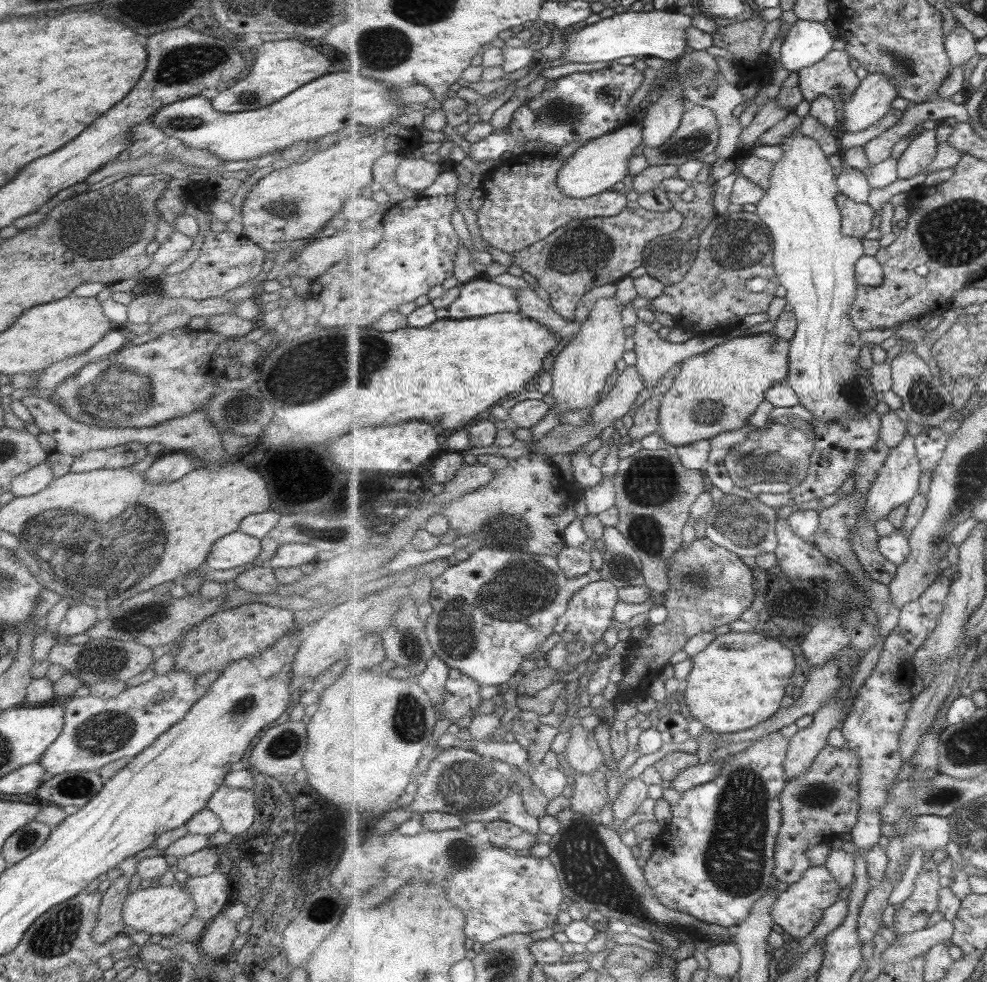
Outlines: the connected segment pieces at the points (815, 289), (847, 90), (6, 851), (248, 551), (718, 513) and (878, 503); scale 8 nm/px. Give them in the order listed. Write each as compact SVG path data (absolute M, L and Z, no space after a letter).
M796 130L784 144L786 156L776 163L772 186L767 196L757 206L756 212L774 234L777 242L775 265L781 284L786 288L788 302L794 308L799 320L795 340L791 342L792 370L789 383L798 392L801 403L824 422L838 422L842 418L858 420L878 408L881 394L870 380L870 371L860 366L865 341L862 330L854 325L852 306L860 288L857 280L858 262L866 256L864 242L854 236L847 236L844 228L845 214L842 213L837 197L841 193L836 170L830 164L822 144Z
M846 48L833 50L822 62L800 71L805 99L812 104L826 94L836 101L850 102L863 82L850 66L850 57Z
M34 820L14 832L5 841L1 850L1 855L8 862L8 867L20 862L20 860L40 848L50 837L51 830L46 824Z
M240 530L222 535L208 557L205 567L214 570L228 570L243 564L252 564L262 552L261 540Z
M725 495L706 516L706 520L707 526L703 536L740 557L750 554L758 556L767 552L776 553L778 550L778 510L763 504L760 498L750 501L734 495Z
M908 432L906 440L900 442L900 446L891 448L891 453L886 461L885 467L880 471L880 477L874 482L873 488L869 493L868 508L864 519L872 523L887 518L900 506L909 505L918 495L920 495L920 480L922 480L922 463L917 449L917 437Z

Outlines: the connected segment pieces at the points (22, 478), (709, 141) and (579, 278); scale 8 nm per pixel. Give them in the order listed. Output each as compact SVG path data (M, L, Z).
M42 462L26 472L14 477L10 486L10 493L14 497L31 496L42 492L54 479L54 474L48 462Z
M692 106L684 115L684 123L676 134L668 140L661 148L650 148L647 146L643 149L644 156L650 166L655 165L678 165L682 166L691 160L701 160L708 154L714 154L718 144L720 144L720 120L714 109L707 106Z
M638 201L631 202L618 216L579 219L566 224L547 240L512 254L512 265L519 265L533 275L550 294L551 305L572 323L584 294L630 277L636 268L645 264L645 254L654 240L681 230L684 224L685 217L676 208L662 213L643 208Z

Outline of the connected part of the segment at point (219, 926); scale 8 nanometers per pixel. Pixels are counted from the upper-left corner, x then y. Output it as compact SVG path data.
M223 911L216 915L197 942L200 952L214 961L222 960L231 951L232 942L238 938L236 924L234 920L228 919Z

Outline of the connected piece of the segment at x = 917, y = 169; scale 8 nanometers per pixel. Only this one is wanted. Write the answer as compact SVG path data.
M937 128L924 130L900 157L900 179L912 180L938 159Z

